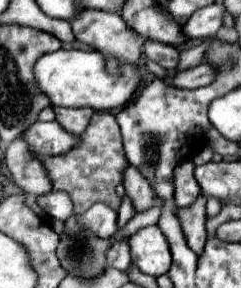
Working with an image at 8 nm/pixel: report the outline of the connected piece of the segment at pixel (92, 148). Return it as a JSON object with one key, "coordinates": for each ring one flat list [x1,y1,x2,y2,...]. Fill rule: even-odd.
{"coordinates":[[95,111,89,127,85,129,85,135,81,135,81,143,65,155,47,157,43,163,45,163,47,175,53,181,53,189,61,189,69,193,75,205,75,215,85,213,93,201,95,203,103,201,103,203,109,203,113,209,119,209,121,199,113,191,113,183,121,183,123,171,127,169,129,161,125,157,119,125,113,113]]}

